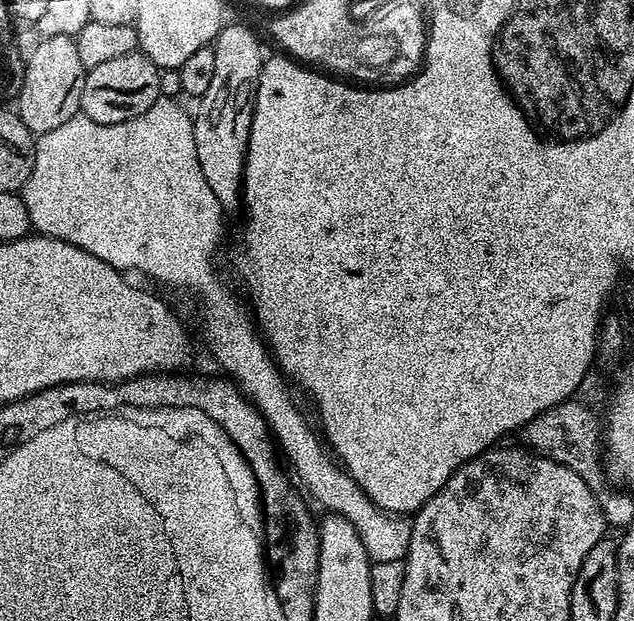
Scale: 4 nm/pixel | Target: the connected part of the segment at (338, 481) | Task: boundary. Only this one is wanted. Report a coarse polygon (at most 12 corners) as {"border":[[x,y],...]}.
{"border":[[174,98],[41,133],[31,229],[191,292],[305,495],[405,561],[214,273],[224,209]]}

